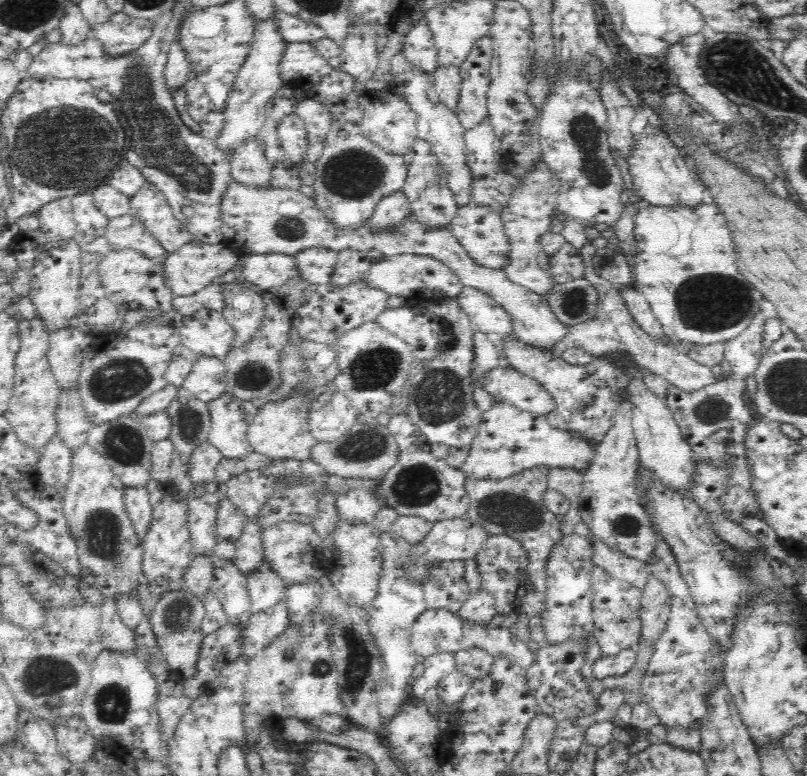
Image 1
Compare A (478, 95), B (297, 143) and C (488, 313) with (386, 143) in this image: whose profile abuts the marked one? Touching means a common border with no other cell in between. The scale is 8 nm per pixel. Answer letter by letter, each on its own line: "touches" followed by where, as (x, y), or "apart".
A: apart
B: apart
C: apart

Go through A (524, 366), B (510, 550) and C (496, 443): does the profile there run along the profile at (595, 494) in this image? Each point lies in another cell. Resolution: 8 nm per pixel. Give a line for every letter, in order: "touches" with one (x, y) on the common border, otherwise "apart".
A: touches (612, 419)
B: apart
C: touches (591, 459)

